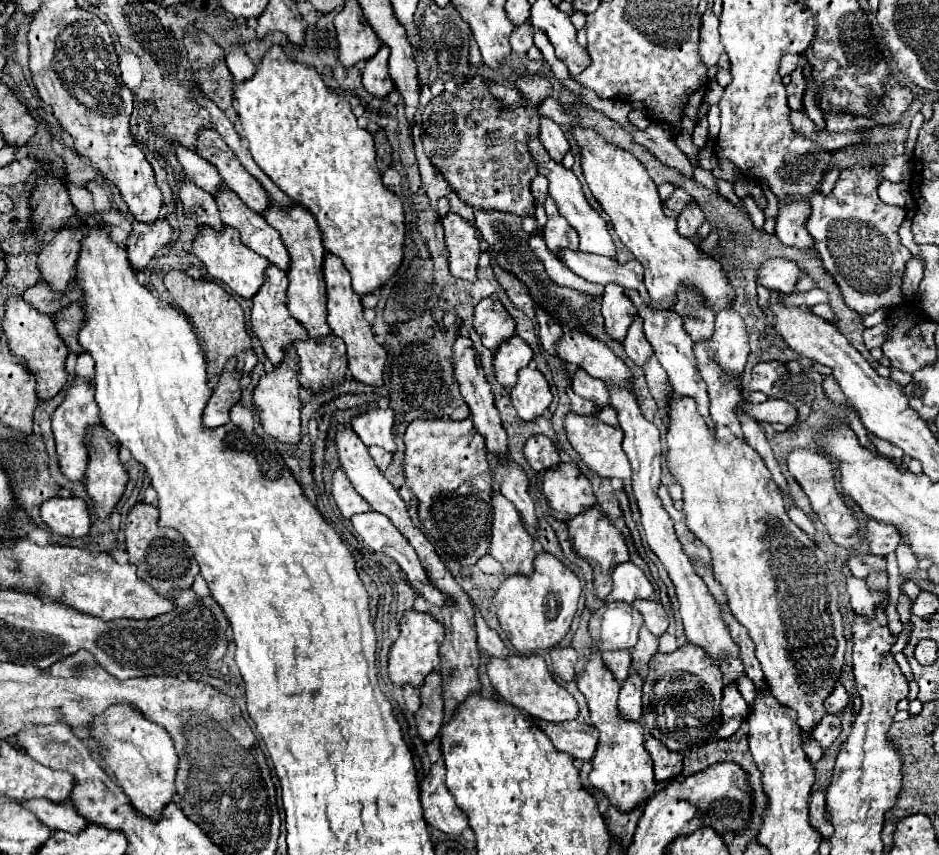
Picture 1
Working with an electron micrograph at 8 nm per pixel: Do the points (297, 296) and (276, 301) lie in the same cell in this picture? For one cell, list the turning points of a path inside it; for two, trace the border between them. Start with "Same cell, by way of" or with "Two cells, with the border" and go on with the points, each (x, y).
Two cells, with the border (287, 272), (289, 279), (287, 306), (290, 310), (290, 315), (306, 329), (309, 338)

